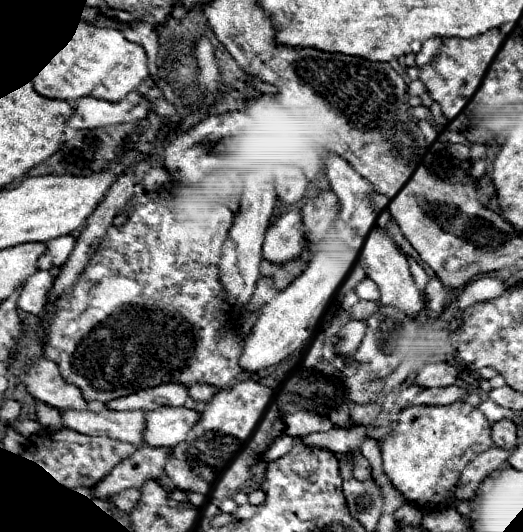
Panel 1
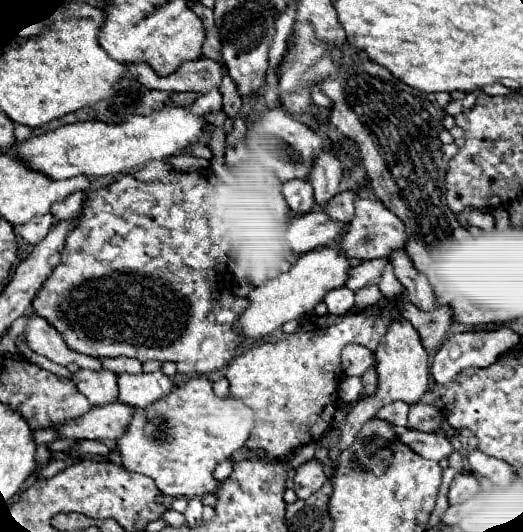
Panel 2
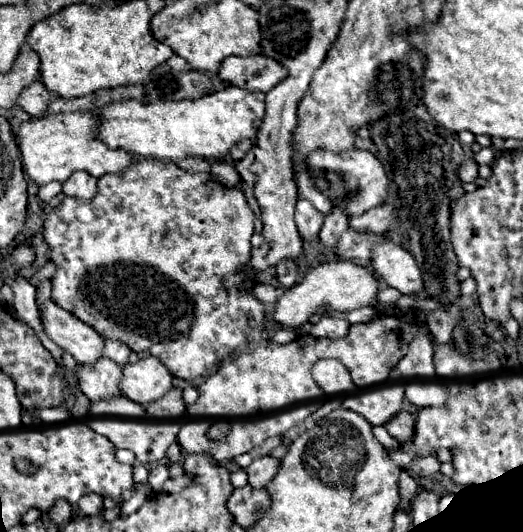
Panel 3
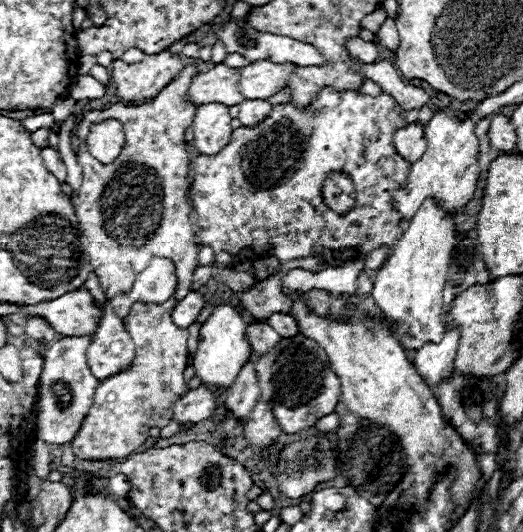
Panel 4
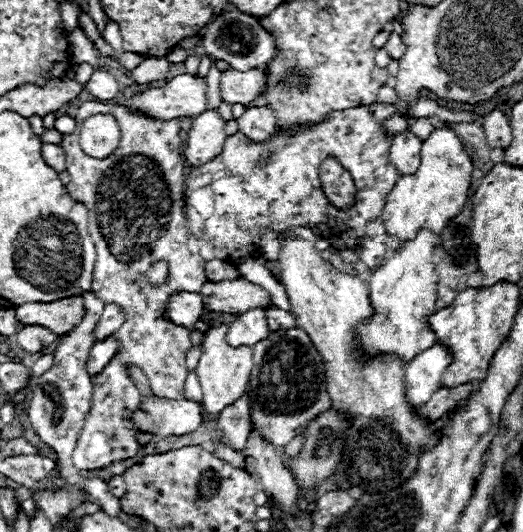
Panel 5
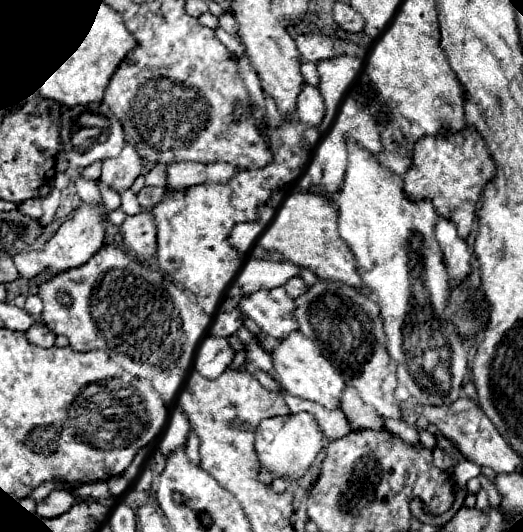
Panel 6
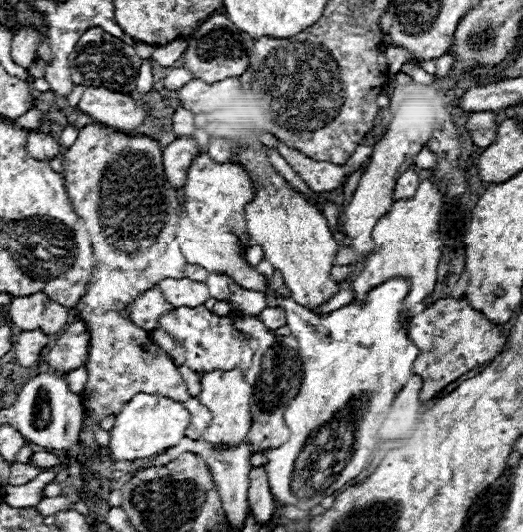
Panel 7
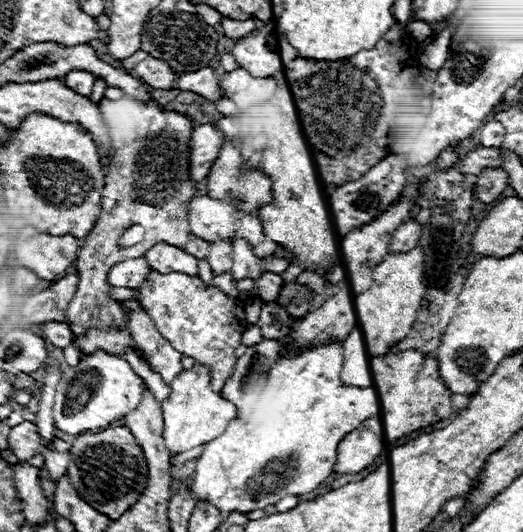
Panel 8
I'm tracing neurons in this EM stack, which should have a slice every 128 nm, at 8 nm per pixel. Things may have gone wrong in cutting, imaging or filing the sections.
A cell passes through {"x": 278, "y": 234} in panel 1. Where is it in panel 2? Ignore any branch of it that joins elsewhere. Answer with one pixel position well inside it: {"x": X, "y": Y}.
{"x": 307, "y": 231}

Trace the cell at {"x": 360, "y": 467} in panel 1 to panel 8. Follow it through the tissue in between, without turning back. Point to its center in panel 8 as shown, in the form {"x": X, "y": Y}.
{"x": 80, "y": 81}

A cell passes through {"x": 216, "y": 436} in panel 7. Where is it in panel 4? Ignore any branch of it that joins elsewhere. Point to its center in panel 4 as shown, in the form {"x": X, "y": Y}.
{"x": 223, "y": 349}

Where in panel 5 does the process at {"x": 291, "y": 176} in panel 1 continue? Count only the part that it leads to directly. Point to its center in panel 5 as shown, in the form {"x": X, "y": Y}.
{"x": 278, "y": 318}

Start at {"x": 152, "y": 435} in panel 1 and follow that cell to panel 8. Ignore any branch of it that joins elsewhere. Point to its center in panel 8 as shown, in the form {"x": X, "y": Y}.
{"x": 207, "y": 141}

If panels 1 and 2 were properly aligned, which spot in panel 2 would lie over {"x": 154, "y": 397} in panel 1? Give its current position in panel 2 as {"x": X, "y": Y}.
{"x": 116, "y": 358}

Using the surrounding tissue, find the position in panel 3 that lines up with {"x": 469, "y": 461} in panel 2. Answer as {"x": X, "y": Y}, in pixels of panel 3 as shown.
{"x": 429, "y": 484}

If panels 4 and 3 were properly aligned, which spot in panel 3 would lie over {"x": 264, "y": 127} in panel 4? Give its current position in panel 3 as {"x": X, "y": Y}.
{"x": 135, "y": 329}

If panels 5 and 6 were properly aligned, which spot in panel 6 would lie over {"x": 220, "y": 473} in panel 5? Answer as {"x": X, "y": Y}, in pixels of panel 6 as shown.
{"x": 370, "y": 441}

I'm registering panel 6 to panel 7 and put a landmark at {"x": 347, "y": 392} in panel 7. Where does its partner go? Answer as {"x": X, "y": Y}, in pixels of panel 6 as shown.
{"x": 402, "y": 292}

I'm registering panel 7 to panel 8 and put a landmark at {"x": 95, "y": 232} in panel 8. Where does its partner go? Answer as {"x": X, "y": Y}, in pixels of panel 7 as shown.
{"x": 86, "y": 279}

